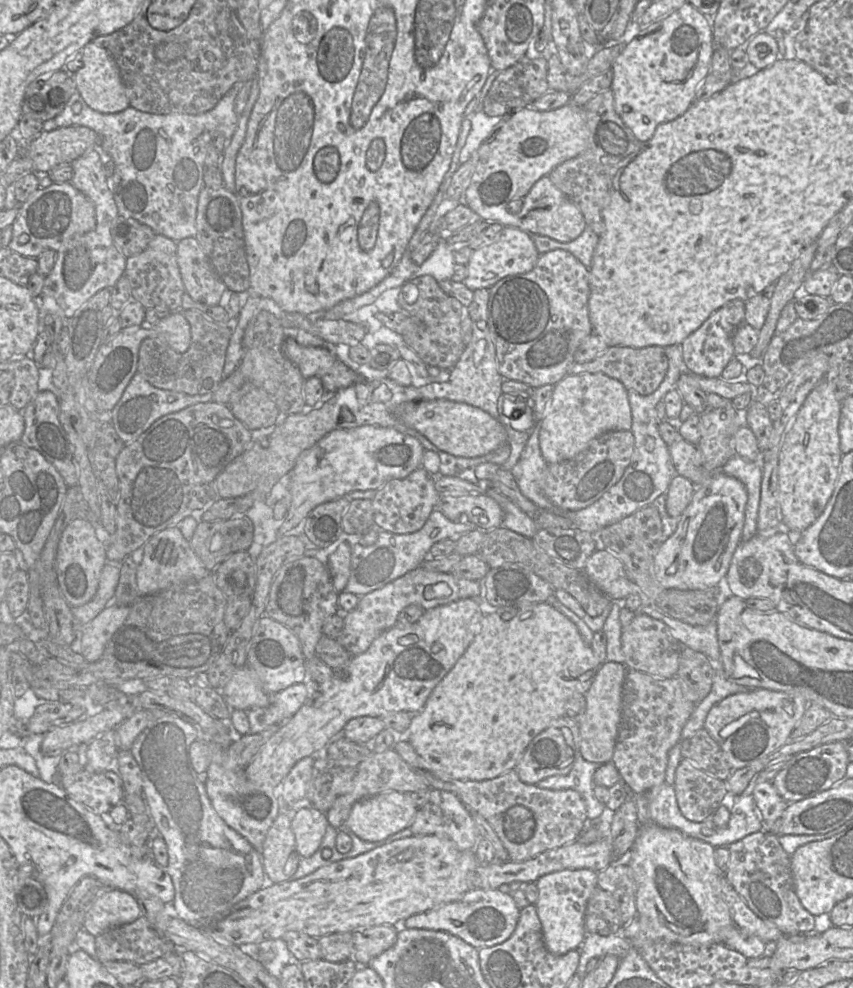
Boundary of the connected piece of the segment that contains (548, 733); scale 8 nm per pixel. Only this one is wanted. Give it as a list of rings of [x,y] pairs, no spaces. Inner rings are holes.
[[[567,716],[560,717],[530,741],[514,770],[520,780],[527,784],[536,784],[547,777],[568,774],[576,753],[580,753],[579,741],[578,721]]]

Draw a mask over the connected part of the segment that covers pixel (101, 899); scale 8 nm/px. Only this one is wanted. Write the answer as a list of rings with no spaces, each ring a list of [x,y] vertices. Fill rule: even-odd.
[[[110,889],[101,893],[87,911],[83,930],[96,937],[114,927],[132,923],[140,916],[141,910],[134,895]]]

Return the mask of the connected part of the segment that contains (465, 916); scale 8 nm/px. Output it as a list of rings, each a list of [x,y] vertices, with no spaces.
[[[472,889],[459,900],[409,916],[404,925],[409,929],[445,931],[479,949],[505,942],[513,934],[519,915],[520,909],[509,893],[499,889]]]

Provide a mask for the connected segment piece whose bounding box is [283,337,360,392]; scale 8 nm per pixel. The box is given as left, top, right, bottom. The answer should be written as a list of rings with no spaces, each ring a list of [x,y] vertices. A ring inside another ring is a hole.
[[[288,337],[283,342],[284,355],[294,363],[302,376],[307,380],[318,377],[325,392],[338,392],[360,381],[357,373],[337,359],[329,350],[321,347],[302,346],[294,338]]]

